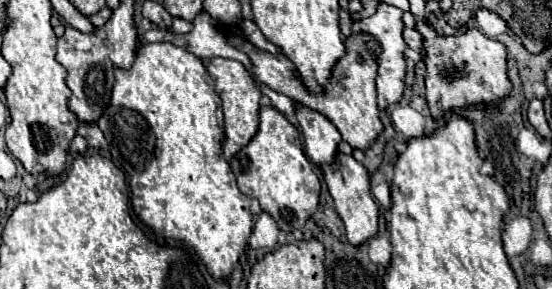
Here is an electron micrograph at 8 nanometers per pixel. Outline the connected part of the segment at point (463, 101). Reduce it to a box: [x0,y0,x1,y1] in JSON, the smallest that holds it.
[415,19,512,119]

